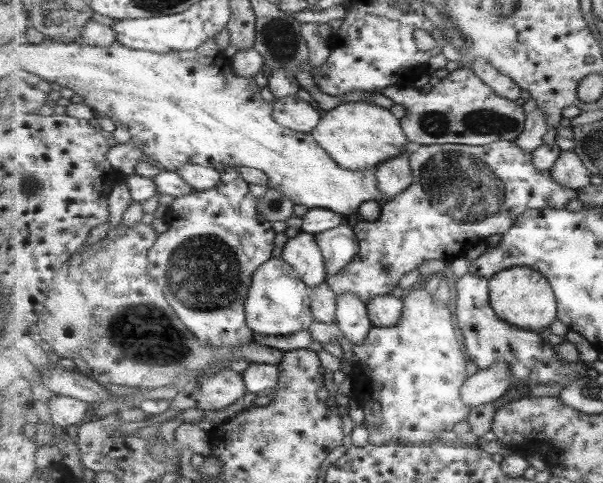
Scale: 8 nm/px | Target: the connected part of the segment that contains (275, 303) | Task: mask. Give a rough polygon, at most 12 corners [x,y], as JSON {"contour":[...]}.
{"contour":[[282,257],[254,275],[245,310],[256,336],[317,320],[310,288]]}

